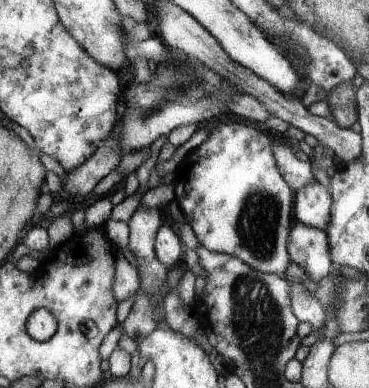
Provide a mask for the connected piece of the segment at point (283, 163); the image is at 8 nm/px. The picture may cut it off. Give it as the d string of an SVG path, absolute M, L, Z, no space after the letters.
M281 144L273 146L273 156L276 158L280 173L292 185L293 190L299 190L311 182L315 182L315 174L311 169L311 161L301 161L289 149Z

